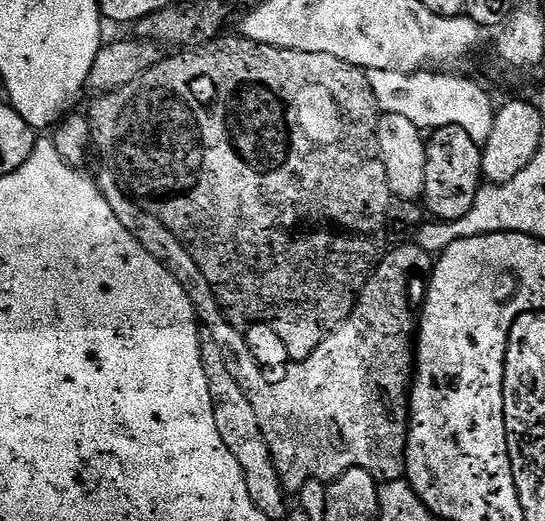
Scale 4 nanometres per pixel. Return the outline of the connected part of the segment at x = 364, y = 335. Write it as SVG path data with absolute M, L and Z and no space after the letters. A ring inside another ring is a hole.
M104 167L100 174L95 174L94 180L106 203L110 203L114 215L118 215L118 223L133 233L138 243L142 243L142 247L146 247L154 259L164 264L190 295L201 326L207 336L218 343L218 347L222 347L222 355L230 375L234 375L234 383L242 387L246 399L250 399L250 407L254 407L254 415L258 415L260 430L270 447L272 462L289 494L296 495L308 480L331 483L351 469L364 469L380 483L398 481L405 476L408 407L414 380L414 338L418 333L418 313L412 310L412 297L408 292L416 281L416 273L431 274L433 254L428 254L420 245L408 245L412 243L397 244L400 245L397 249L389 248L360 292L360 300L353 307L351 317L347 317L325 341L318 343L314 355L289 364L283 370L284 378L281 381L268 382L264 381L265 370L261 369L254 355L250 355L244 333L228 322L210 283L206 283L206 275L198 271L194 255L186 251L178 235L174 235L170 227L163 225L153 213L143 209L133 199L132 194L121 185L115 169Z

